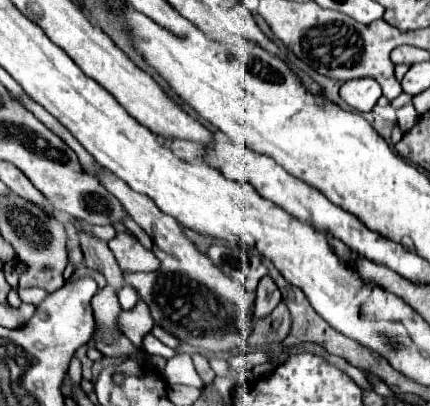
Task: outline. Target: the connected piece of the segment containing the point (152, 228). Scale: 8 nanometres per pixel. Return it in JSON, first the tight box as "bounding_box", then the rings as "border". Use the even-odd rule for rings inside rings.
{"bounding_box":[98,170,256,354],"border":[[[102,170],[98,174],[98,180],[108,192],[116,196],[126,212],[152,239],[152,250],[160,260],[160,268],[156,272],[136,272],[126,276],[140,276],[144,288],[136,292],[140,300],[148,304],[154,324],[158,324],[178,340],[210,354],[244,346],[254,328],[252,308],[256,292],[244,292],[244,288],[236,280],[220,272],[220,268],[204,252],[200,252],[192,244],[192,240],[188,240],[180,224],[172,216],[160,212],[156,204],[152,204],[152,198],[132,190],[128,184],[124,184],[124,180],[112,176],[112,172],[108,170]],[[166,276],[172,276],[172,290],[166,290]]]}

